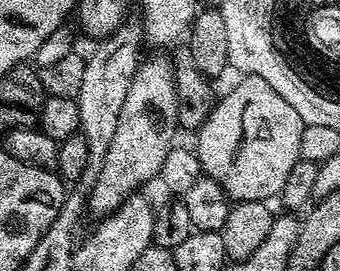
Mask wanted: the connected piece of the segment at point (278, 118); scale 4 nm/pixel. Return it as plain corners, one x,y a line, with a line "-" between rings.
247,76
238,79
236,85
217,99
212,106
212,112
206,118
206,122
195,133
196,144
194,151
200,163
201,173
222,186
222,190
228,195
229,201
263,200
265,202
279,197
282,186
286,186
286,178
294,162
301,160
300,147
302,146
302,130
305,123
298,118
298,110
270,86
262,78

